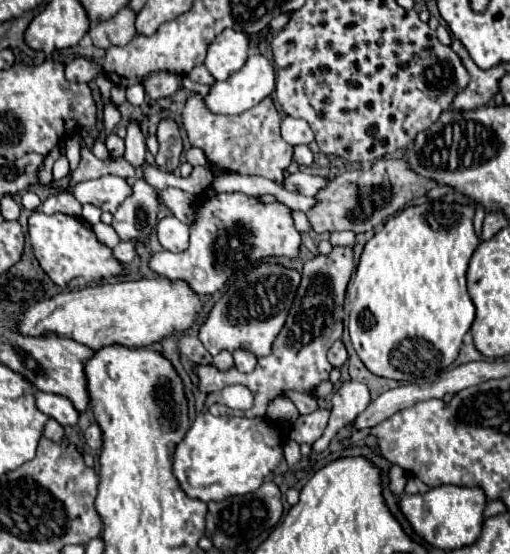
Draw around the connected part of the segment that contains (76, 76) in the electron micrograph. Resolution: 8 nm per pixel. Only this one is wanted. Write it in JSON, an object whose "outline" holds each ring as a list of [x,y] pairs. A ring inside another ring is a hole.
{"outline":[[[77,57],[77,59],[71,59],[69,63],[65,63],[65,77],[67,77],[67,81],[89,83],[97,75],[99,75],[97,67],[91,61],[83,59],[83,57]]]}

